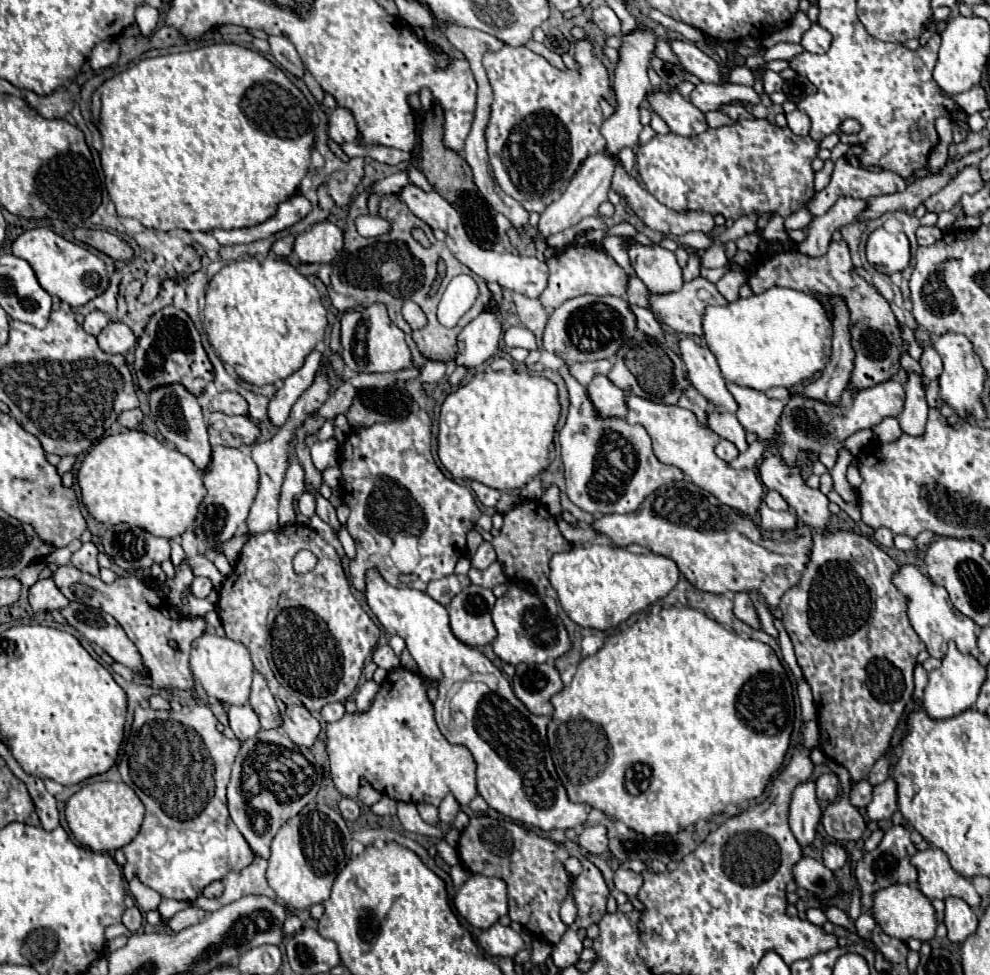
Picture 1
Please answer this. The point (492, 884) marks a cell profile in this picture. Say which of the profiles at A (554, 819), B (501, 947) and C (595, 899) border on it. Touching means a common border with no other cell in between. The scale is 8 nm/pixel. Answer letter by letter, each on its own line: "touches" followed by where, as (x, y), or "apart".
A: apart
B: touches (488, 927)
C: touches (502, 881)

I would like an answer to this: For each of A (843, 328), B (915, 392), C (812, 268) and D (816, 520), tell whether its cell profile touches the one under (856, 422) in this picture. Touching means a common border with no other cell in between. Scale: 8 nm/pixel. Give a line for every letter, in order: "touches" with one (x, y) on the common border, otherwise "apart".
A: touches (817, 399)
B: touches (903, 400)
C: touches (872, 385)
D: touches (784, 459)

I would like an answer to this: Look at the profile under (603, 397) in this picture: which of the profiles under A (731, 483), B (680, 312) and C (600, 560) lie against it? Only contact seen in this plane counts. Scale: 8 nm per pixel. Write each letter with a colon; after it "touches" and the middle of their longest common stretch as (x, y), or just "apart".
A: touches (626, 406)
B: apart
C: apart

